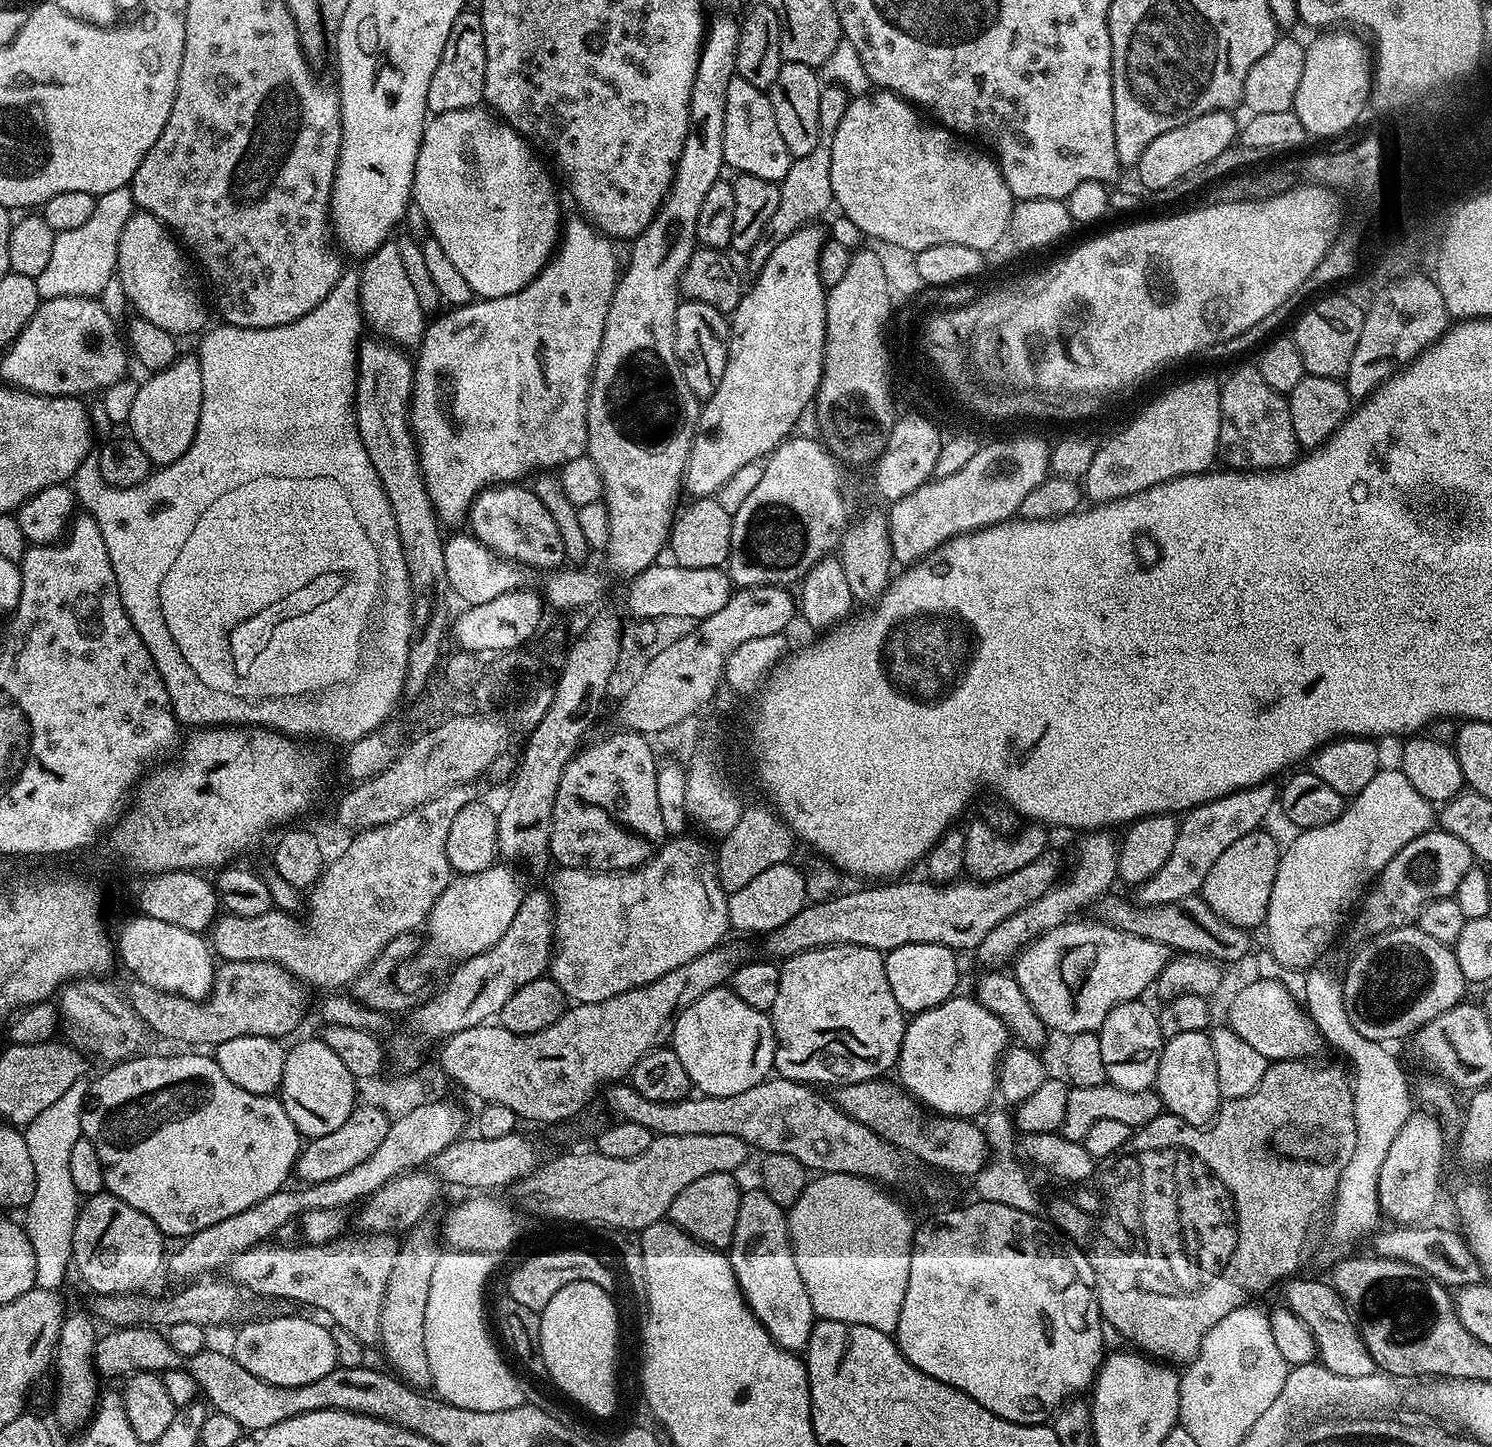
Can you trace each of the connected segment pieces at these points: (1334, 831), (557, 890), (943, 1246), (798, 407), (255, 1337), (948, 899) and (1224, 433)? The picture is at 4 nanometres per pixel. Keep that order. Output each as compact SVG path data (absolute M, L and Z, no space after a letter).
M1384 766L1374 774L1374 778L1370 778L1370 783L1358 795L1347 801L1344 812L1334 822L1297 831L1288 848L1286 844L1280 853L1278 874L1274 874L1274 890L1270 890L1266 948L1274 958L1288 968L1307 970L1313 967L1319 961L1316 959L1331 946L1332 939L1339 934L1344 915L1357 907L1366 889L1380 875L1390 858L1394 858L1394 854L1398 854L1406 842L1414 842L1414 838L1424 832L1433 831L1437 816L1432 801L1422 798L1422 794L1410 786L1410 778L1406 778L1399 767Z
M681 834L675 838L669 839L667 842L661 843L660 847L656 849L656 853L653 854L653 856L651 856L645 864L640 865L638 868L629 868L626 872L594 872L587 868L560 868L559 870L556 870L556 873L552 876L552 888L550 887L550 895L554 905L554 951L550 957L550 978L555 982L555 984L557 984L557 986L559 986L559 988L561 988L565 997L576 1004L593 1004L594 1002L602 1002L606 998L614 998L626 990L634 990L635 988L646 986L650 982L657 980L658 978L662 978L668 974L670 970L674 970L678 966L682 966L686 962L690 962L702 954L706 954L711 948L717 947L717 945L719 945L721 941L727 937L724 935L726 935L727 932L730 932L730 925L728 922L728 896L722 890L720 879L716 874L716 861L710 855L710 852L707 852L707 850L704 849L698 841L691 840L691 838L688 837L688 834Z
M981 1199L965 1208L952 1208L949 1212L940 1212L932 1216L924 1225L912 1233L912 1253L910 1254L910 1278L906 1286L906 1298L902 1298L902 1314L898 1314L898 1326L894 1333L900 1352L922 1374L946 1382L962 1394L974 1398L986 1410L998 1414L1015 1424L1043 1424L1063 1406L1064 1401L1084 1394L1091 1389L1096 1373L1100 1370L1100 1361L1106 1355L1106 1345L1102 1338L1104 1321L1100 1314L1100 1303L1096 1297L1096 1279L1087 1255L1061 1229L1047 1219L1040 1220L1039 1215L1023 1213L1011 1206L998 1205Z
M820 226L802 227L794 234L790 234L790 238L786 238L786 242L778 242L778 246L774 246L774 254L770 254L770 258L766 258L766 266L762 266L762 270L755 273L753 280L756 281L753 282L752 289L749 292L747 289L741 295L736 311L731 313L730 328L732 324L732 336L727 337L728 361L726 362L726 370L722 374L722 382L718 382L718 390L714 390L714 394L703 401L700 417L696 423L696 433L690 446L688 461L684 467L682 488L685 493L689 492L689 497L715 497L723 484L729 482L730 478L738 473L738 470L747 464L763 461L779 444L784 443L793 435L794 429L792 427L799 422L800 415L807 408L809 411L810 405L815 401L816 390L820 385L820 375L824 372L824 323L826 322L826 310L824 309L826 289L818 274L818 258L826 239L826 232L825 229L823 232L822 229L816 227Z
M276 1316L273 1320L255 1320L248 1322L253 1324L243 1325L245 1328L237 1334L236 1341L233 1342L232 1348L230 1347L231 1355L235 1356L242 1366L246 1366L250 1374L274 1386L306 1386L306 1382L318 1382L318 1378L323 1378L330 1374L330 1370L338 1367L336 1343L327 1327L324 1329L322 1325L315 1324L304 1316Z
M1045 850L1038 858L1034 858L1034 862L1030 862L1026 866L1022 866L1022 870L1014 870L1014 874L1006 874L997 880L986 880L977 882L971 878L960 878L950 884L934 884L920 880L904 880L908 878L896 878L891 882L876 882L871 886L860 886L857 892L841 891L839 894L823 900L817 904L809 903L798 914L794 914L794 918L790 918L790 922L786 922L786 926L778 926L778 930L767 933L763 937L764 948L769 957L787 958L789 956L797 956L800 952L808 952L811 948L829 948L835 944L853 944L854 946L866 946L878 950L882 954L887 954L890 950L894 950L898 946L906 946L907 944L941 944L953 950L961 950L960 948L968 948L974 950L982 942L982 938L986 938L986 934L990 934L990 930L994 930L994 926L998 926L998 922L1006 922L1006 918L1010 918L1010 914L1014 914L1018 910L1022 910L1026 906L1030 906L1030 902L1038 902L1038 898L1042 898L1042 894L1046 894L1046 890L1057 883L1062 876L1062 864L1060 868L1060 856L1053 850Z
M1259 367L1240 368L1220 384L1218 456L1232 470L1275 470L1287 468L1298 459L1294 422L1290 422L1285 393L1266 386Z

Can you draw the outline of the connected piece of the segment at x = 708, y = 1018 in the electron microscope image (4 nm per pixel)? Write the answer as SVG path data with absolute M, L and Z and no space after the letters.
M726 986L708 991L694 1003L685 1005L673 1021L670 1040L671 1036L673 1052L678 1054L689 1083L701 1095L740 1094L767 1079L775 1067L776 1034L771 1017L746 1005Z

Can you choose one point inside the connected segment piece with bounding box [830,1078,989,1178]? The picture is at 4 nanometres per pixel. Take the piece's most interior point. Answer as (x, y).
(955, 1145)

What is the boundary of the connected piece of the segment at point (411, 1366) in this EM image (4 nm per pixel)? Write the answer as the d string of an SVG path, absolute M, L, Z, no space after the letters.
M425 1218L412 1227L397 1247L394 1270L390 1270L390 1282L386 1282L386 1294L382 1298L379 1347L384 1348L385 1358L392 1363L391 1371L409 1388L417 1390L427 1389L432 1383L423 1326L430 1280L440 1256L436 1240L438 1244L438 1224L432 1218Z

